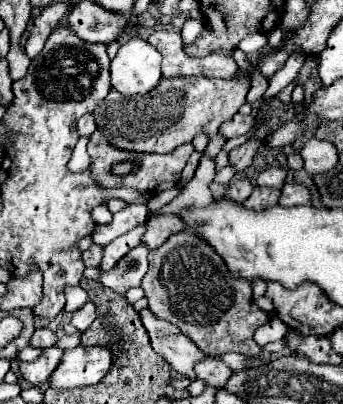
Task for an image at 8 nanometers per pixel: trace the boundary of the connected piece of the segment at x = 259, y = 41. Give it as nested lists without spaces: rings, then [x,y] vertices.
[[[249,34],[247,38],[241,40],[239,50],[247,52],[247,54],[261,54],[265,46],[267,46],[267,36],[263,36],[263,34]]]

